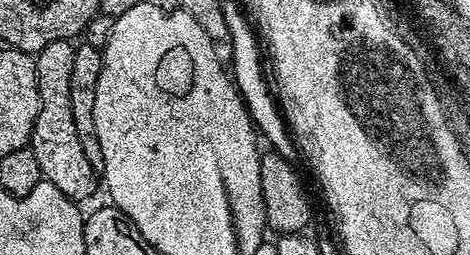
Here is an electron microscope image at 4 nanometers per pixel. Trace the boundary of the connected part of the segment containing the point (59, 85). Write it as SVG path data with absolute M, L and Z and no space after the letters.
M67 39L54 41L46 49L35 52L36 84L40 94L38 117L32 126L30 149L38 157L41 176L73 201L81 201L96 187L97 172L86 161L82 144L78 142L78 129L74 129L74 113L70 109L70 73L77 66L73 44Z

